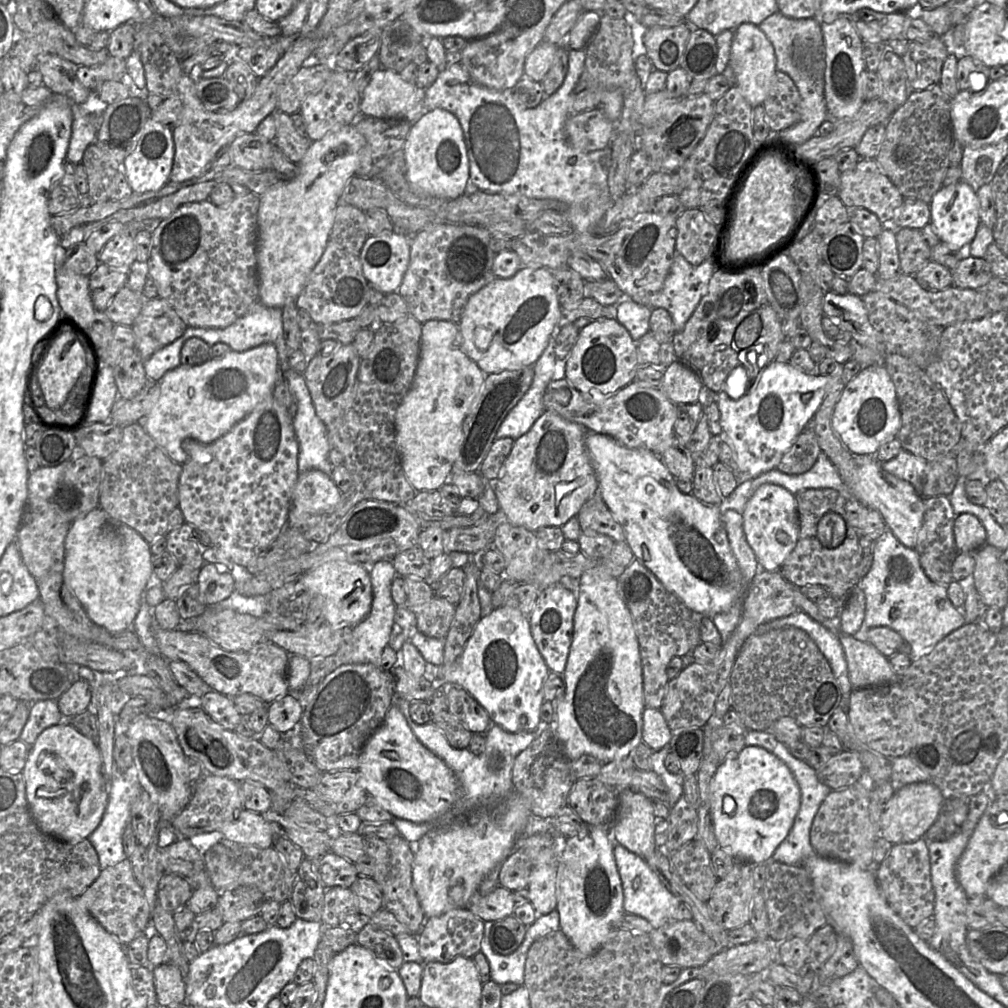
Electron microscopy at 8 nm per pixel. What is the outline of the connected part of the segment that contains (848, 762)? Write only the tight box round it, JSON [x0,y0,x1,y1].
[816,749,864,790]

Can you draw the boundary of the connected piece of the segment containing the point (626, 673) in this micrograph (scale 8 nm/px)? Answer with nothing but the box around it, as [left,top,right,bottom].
[553,567,645,764]

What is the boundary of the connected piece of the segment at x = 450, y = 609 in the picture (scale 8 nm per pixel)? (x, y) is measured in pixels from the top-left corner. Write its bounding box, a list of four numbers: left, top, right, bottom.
[406,595,456,639]

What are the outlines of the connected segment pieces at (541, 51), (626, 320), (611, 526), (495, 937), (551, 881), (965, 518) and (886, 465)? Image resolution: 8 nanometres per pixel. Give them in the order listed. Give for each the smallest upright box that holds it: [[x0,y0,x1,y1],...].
[[524,33,569,82],[614,298,651,342],[577,495,625,542],[490,915,527,955],[527,864,557,915],[953,514,987,553],[880,449,928,495]]

